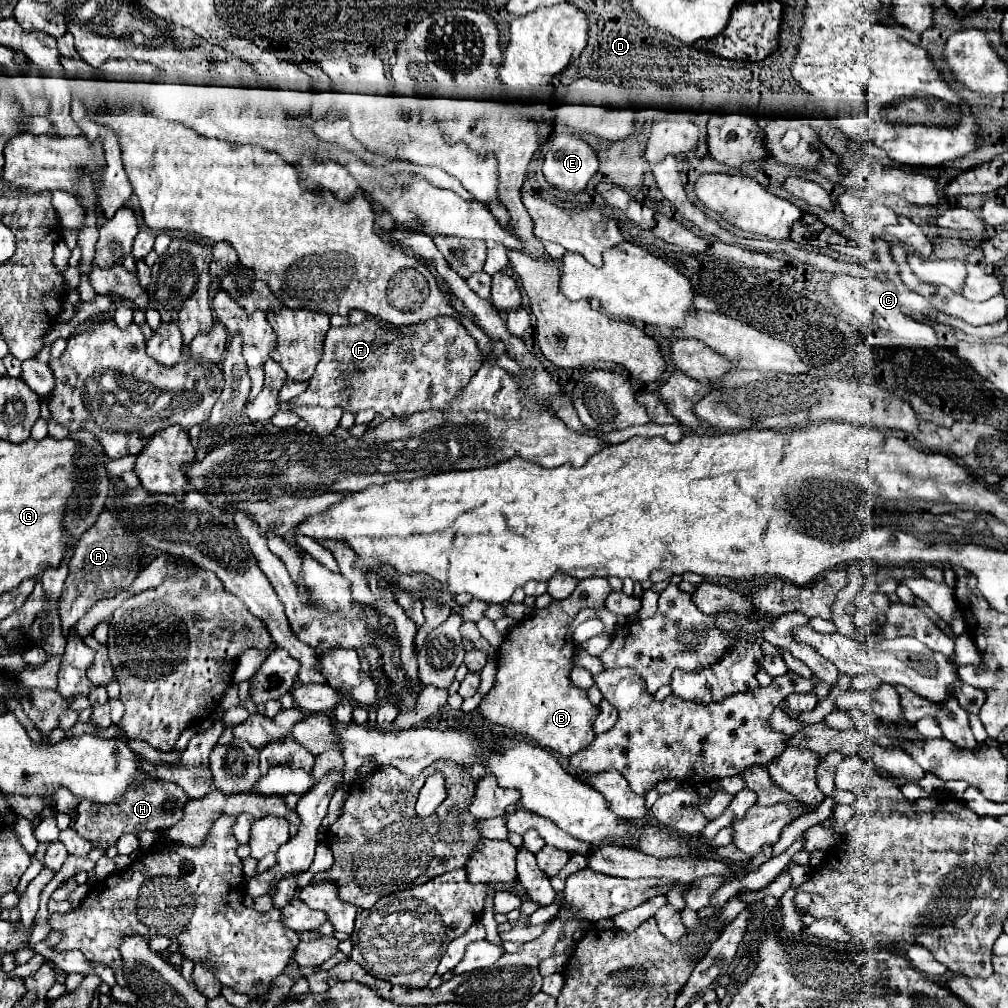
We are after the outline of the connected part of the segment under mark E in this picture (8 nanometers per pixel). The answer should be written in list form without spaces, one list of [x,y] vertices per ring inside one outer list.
[[[563,131],[553,139],[551,147],[553,149],[547,151],[543,161],[545,181],[565,193],[585,191],[587,183],[597,175],[599,169],[599,161],[591,145],[571,131]]]

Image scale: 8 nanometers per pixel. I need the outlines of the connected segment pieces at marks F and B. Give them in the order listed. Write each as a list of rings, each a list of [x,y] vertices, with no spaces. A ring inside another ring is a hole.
[[[367,317],[361,325],[331,327],[325,339],[323,357],[309,379],[309,387],[287,405],[319,405],[341,407],[343,411],[391,409],[397,417],[427,409],[447,409],[449,401],[461,393],[469,383],[469,377],[483,365],[477,341],[467,329],[453,317],[439,317],[421,325],[403,327],[405,337],[397,337],[395,331],[379,327],[381,319]],[[403,351],[413,351],[413,361],[401,357]]]
[[[583,579],[567,599],[551,601],[549,607],[513,625],[497,651],[495,685],[479,707],[481,715],[563,757],[585,749],[595,739],[593,723],[599,715],[599,707],[589,701],[585,689],[571,683],[569,673],[573,669],[575,641],[569,623],[585,607],[603,607],[609,593],[611,587],[607,579]],[[533,685],[537,687],[533,689]]]

